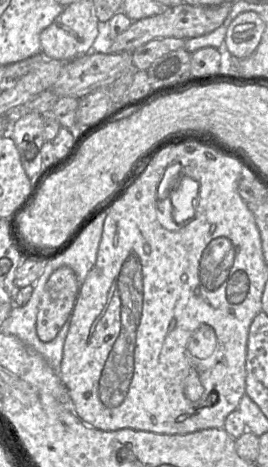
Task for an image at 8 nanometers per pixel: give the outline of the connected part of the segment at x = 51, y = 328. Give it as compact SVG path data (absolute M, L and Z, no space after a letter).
M59 267L51 274L36 319L36 332L41 341L50 342L57 336L72 313L79 289L76 274L70 267Z

